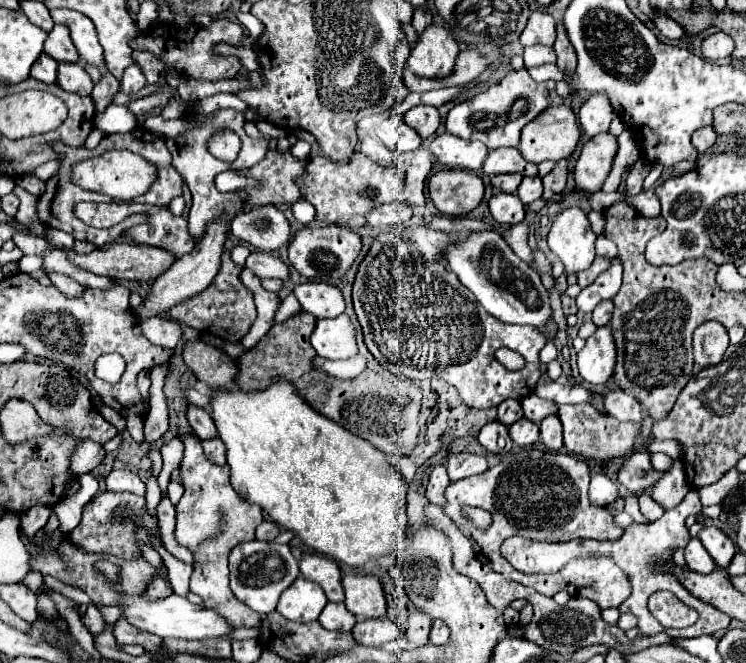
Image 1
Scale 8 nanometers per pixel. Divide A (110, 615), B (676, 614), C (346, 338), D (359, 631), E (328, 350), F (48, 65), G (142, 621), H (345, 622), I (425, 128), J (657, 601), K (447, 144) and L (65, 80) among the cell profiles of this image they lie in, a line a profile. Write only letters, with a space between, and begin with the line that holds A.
A
B J
C E
D
F
G
H
I
K
L

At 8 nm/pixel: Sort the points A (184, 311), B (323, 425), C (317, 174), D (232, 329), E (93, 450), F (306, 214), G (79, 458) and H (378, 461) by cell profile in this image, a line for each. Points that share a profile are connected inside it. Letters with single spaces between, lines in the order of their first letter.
A D
B H
C
E G
F

